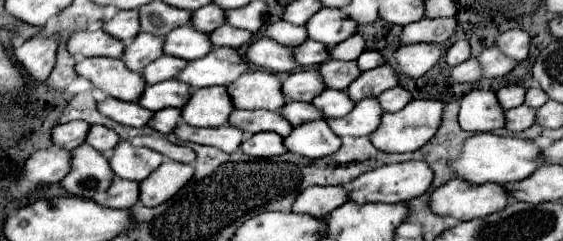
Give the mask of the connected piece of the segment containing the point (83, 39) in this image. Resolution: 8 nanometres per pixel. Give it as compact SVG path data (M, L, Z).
M104 30L96 32L76 32L68 40L68 52L76 58L86 56L108 56L108 58L120 58L122 50L126 50L126 44L122 40L112 38Z

